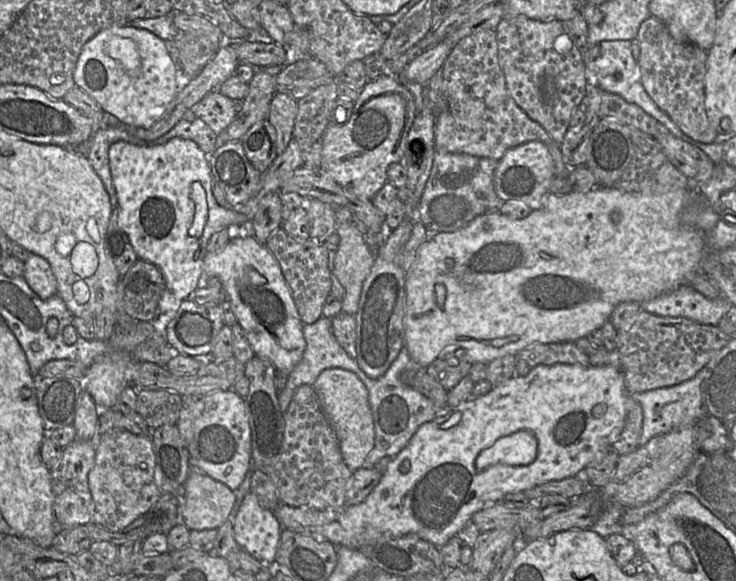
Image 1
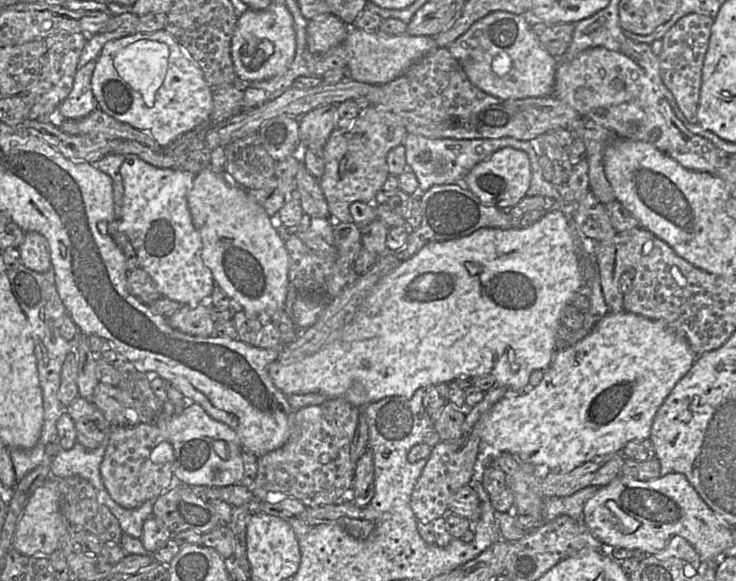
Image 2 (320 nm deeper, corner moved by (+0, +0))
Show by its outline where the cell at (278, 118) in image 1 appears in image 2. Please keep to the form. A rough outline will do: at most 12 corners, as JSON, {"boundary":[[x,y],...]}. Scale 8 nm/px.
{"boundary":[[300,162],[295,186],[305,214],[329,218],[318,180]]}

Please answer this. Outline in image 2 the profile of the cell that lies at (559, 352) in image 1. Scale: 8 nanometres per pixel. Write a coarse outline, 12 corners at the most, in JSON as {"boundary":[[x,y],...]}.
{"boundary":[[496,381],[462,435],[432,448],[411,495],[417,520],[448,514],[474,474],[488,413],[513,390]]}

